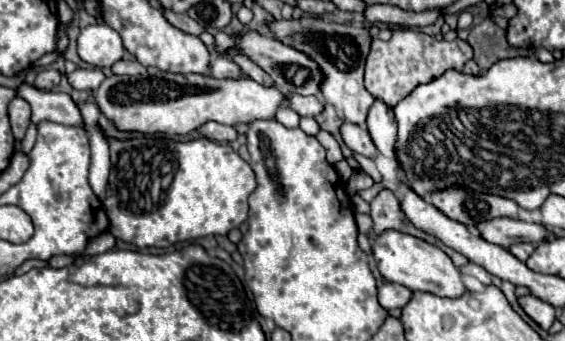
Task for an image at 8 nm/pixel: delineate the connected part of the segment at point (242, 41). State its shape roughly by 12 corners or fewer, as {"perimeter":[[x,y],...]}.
{"perimeter":[[215,33],[283,91],[321,97],[319,65],[273,37]]}

